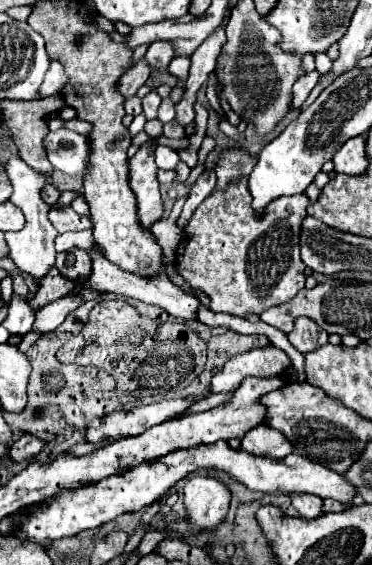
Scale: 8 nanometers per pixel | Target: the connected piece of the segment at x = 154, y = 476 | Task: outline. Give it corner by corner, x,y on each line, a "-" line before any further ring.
217,441
217,445
197,445
197,449
177,449
177,453
167,453
157,461
145,461
121,475
113,475
107,477
105,481
97,481
97,485
67,489
65,493
59,493
57,497
49,499
49,503
37,505
21,525
21,531
37,543
43,543
47,539
53,541
61,537
73,537
79,531
115,521
123,513
143,511
157,499
165,497
171,491
171,487
175,487
177,481
185,479
187,475
199,469
223,471
233,481
243,483
247,489
261,491
261,493
309,493
321,499
335,499
345,505
351,505
351,499
355,495
355,487
345,477
323,465
309,461
303,455
291,453
289,457
275,461
267,457
249,455
241,449
231,449
227,441

